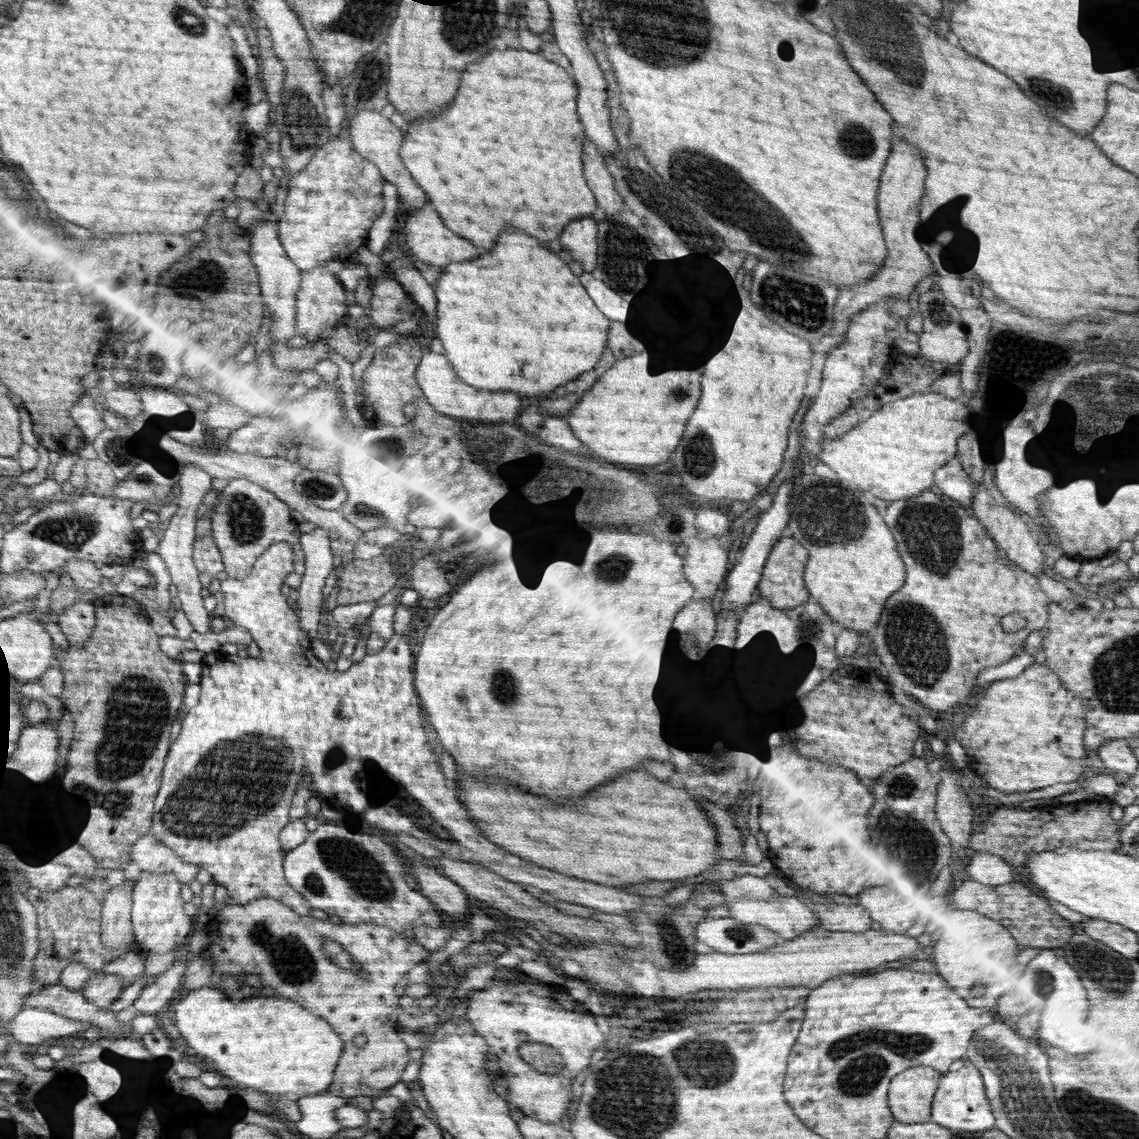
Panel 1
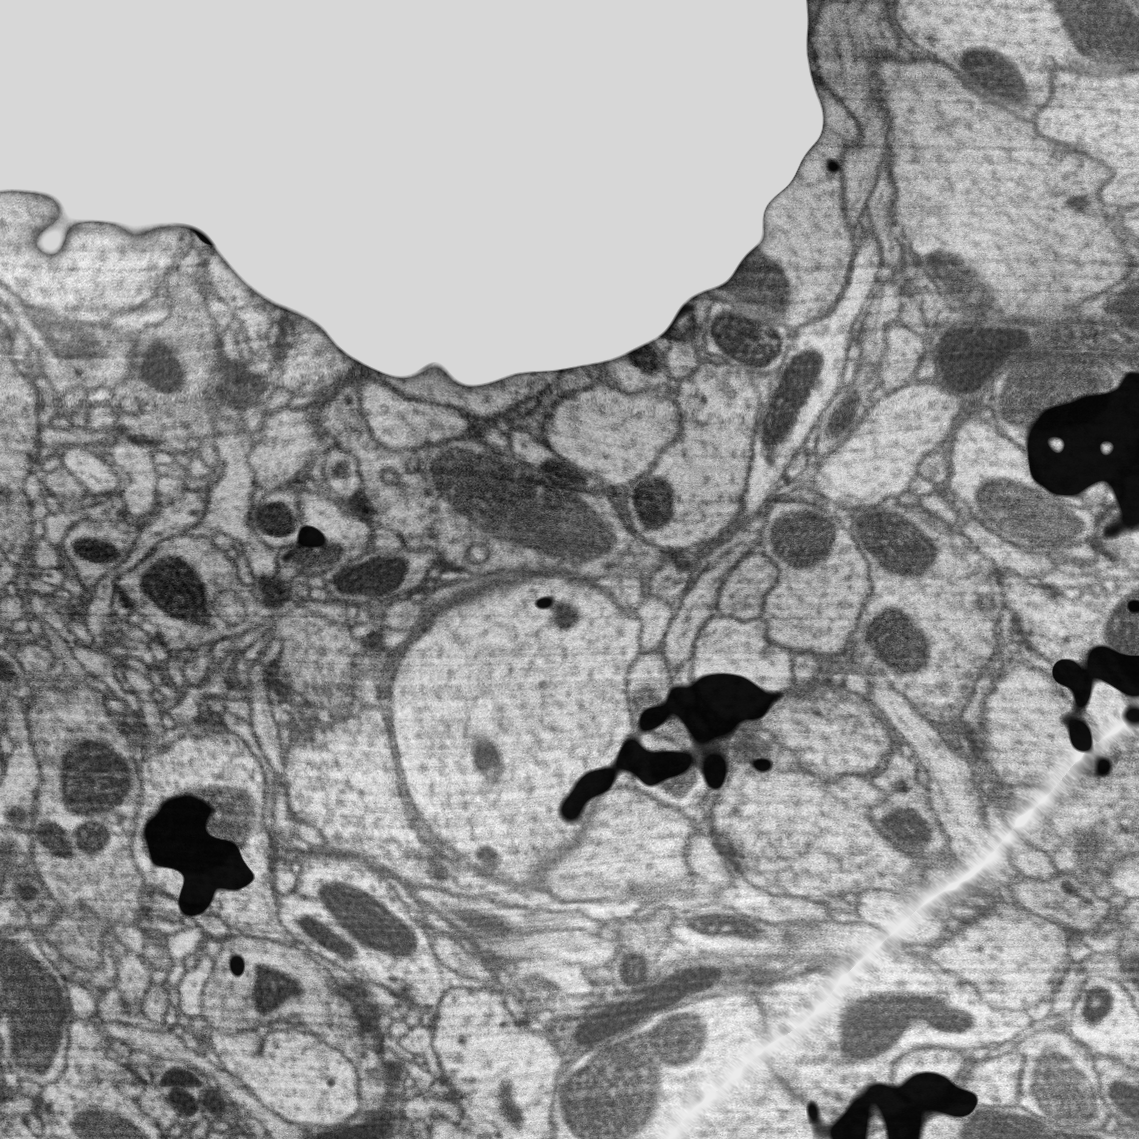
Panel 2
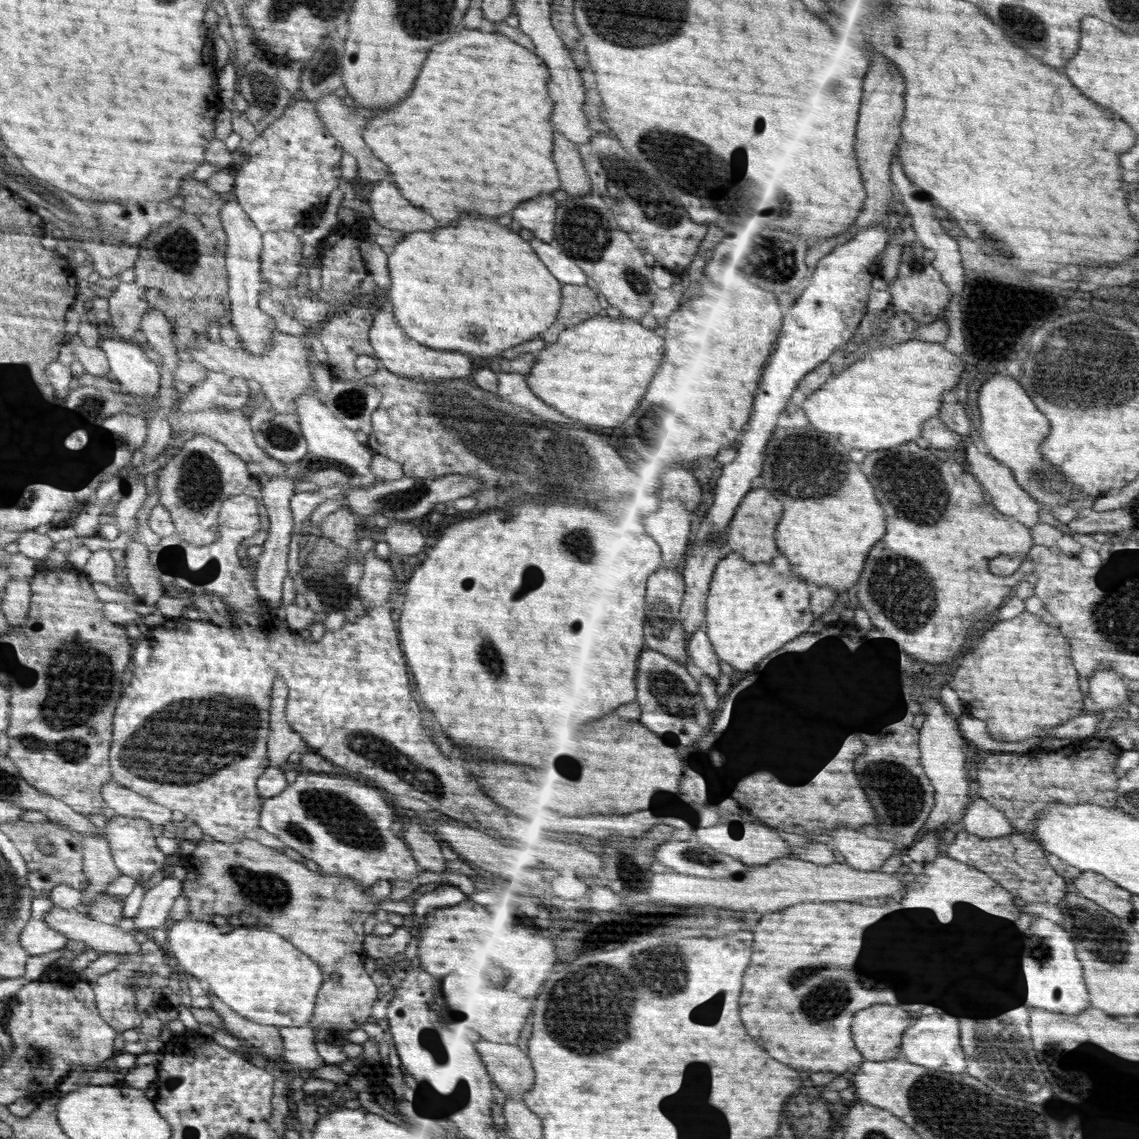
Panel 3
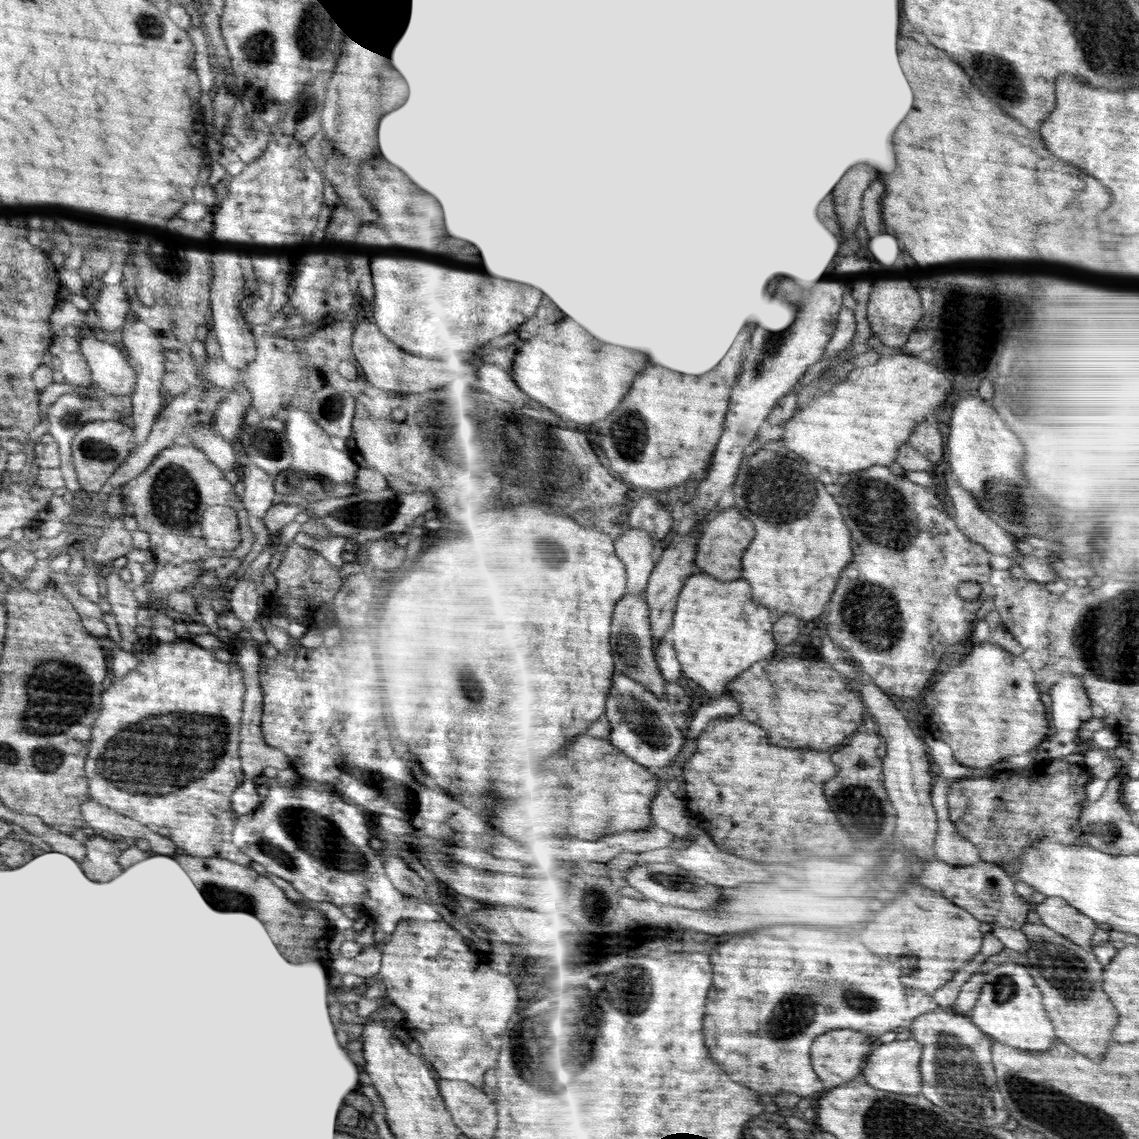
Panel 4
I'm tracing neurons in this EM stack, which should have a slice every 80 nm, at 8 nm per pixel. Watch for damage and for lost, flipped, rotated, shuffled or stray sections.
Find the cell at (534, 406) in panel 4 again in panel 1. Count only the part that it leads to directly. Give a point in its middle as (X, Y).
(556, 430)

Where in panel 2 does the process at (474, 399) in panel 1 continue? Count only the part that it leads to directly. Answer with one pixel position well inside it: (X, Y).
(398, 423)

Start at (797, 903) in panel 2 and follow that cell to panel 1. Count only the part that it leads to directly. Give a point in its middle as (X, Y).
(789, 916)

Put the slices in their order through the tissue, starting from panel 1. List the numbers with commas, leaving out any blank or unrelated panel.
1, 3, 4, 2

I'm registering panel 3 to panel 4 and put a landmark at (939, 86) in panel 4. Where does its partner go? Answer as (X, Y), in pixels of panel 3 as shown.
(966, 39)

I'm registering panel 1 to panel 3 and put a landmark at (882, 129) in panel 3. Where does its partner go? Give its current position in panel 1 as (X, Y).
(909, 191)

